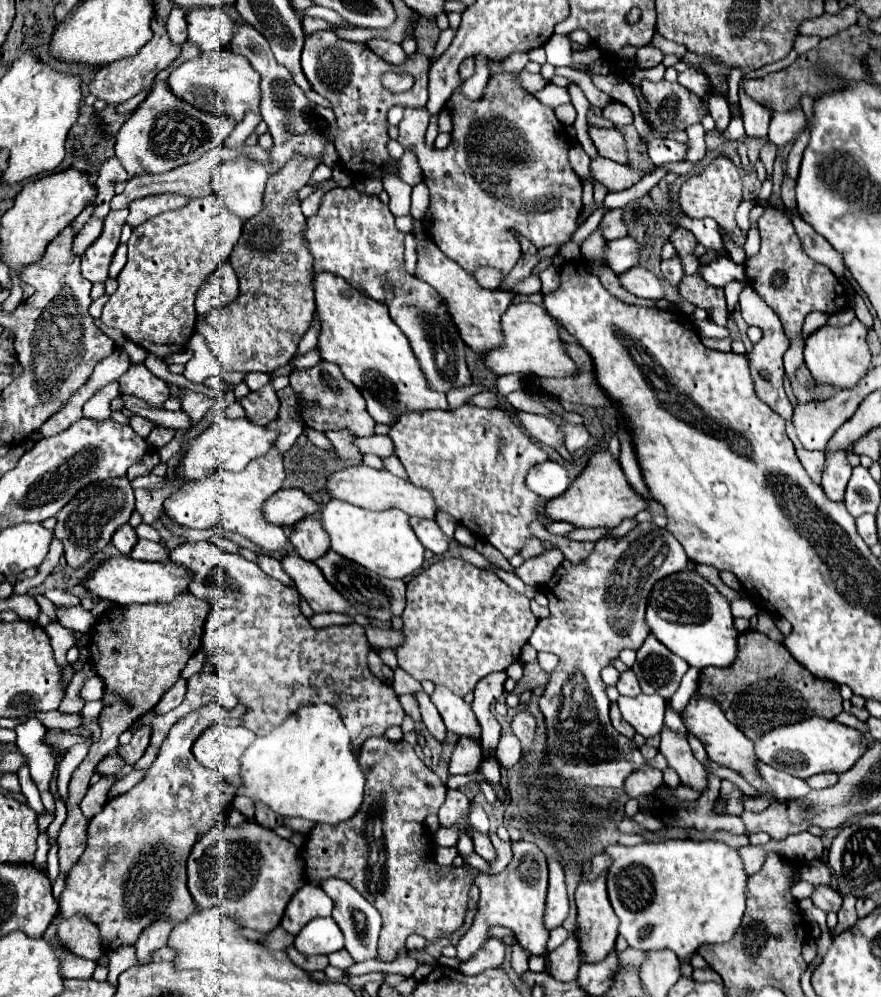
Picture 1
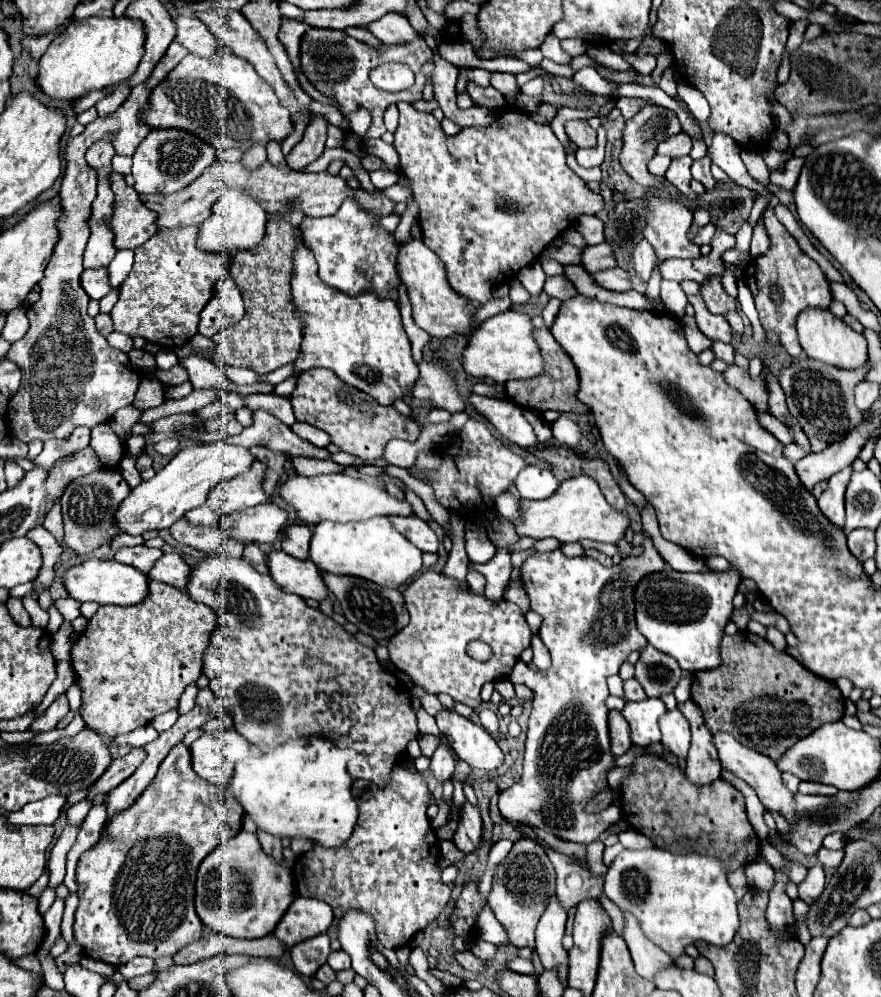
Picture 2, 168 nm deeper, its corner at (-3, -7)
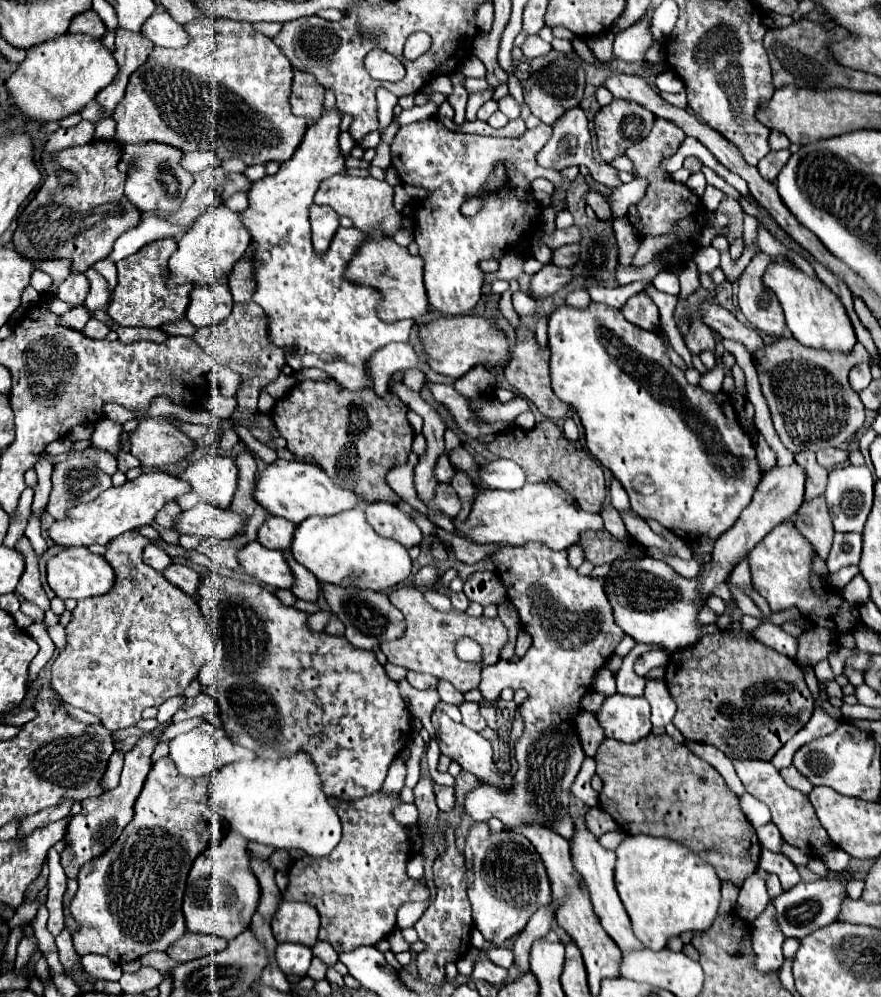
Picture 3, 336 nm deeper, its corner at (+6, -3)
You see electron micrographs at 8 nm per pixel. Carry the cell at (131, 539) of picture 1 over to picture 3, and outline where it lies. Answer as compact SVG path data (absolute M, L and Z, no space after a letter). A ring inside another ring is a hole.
M147 545L147 547L145 547L145 551L143 551L143 561L145 561L149 567L153 567L155 571L159 571L159 573L165 571L165 567L173 563L171 557L169 557L161 547L157 547L157 545Z

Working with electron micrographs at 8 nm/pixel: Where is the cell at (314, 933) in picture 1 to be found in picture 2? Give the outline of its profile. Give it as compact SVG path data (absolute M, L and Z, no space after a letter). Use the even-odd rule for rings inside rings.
M328 933L306 939L290 949L292 963L294 963L296 971L306 977L312 977L316 973L316 969L326 963L330 953L332 953L332 947L330 947Z

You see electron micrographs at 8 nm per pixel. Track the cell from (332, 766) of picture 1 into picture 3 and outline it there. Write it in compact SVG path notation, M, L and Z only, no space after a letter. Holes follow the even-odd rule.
M237 745L237 759L213 771L209 784L209 809L223 817L247 841L273 849L299 849L311 857L329 855L341 841L341 821L321 791L319 773L303 755L265 761L255 751Z

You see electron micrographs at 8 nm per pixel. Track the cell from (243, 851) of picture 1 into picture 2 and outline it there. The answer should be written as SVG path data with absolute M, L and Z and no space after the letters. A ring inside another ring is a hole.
M240 831L236 837L216 845L200 863L196 875L196 913L202 919L204 927L238 939L260 939L274 933L276 923L282 919L284 911L296 897L290 865L292 863L286 859L276 861L274 857L268 857L262 851L256 833Z

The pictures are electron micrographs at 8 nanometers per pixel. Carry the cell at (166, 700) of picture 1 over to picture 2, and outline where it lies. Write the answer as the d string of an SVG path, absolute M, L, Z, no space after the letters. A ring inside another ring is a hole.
M172 709L172 711L164 713L164 715L158 715L158 717L154 717L154 721L152 721L152 727L154 727L156 731L170 729L170 727L176 723L176 719L178 719L178 717L180 717L180 715L178 715L178 709Z

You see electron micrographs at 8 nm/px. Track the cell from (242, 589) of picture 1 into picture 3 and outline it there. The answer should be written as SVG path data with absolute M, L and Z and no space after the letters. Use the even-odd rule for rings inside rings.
M209 573L199 587L199 607L201 613L209 619L215 621L217 625L217 637L223 643L223 667L221 669L207 669L207 665L203 667L203 671L199 673L199 683L203 687L203 691L207 695L211 695L215 699L215 703L221 709L221 721L223 721L223 729L227 731L227 735L231 735L231 741L239 743L241 747L247 747L251 751L257 753L257 757L261 759L283 759L287 755L295 755L299 751L303 751L313 763L315 769L321 775L321 783L323 783L323 793L327 797L335 797L335 799L361 799L365 795L377 793L387 777L387 769L391 765L391 761L399 755L399 751L405 747L407 741L401 741L403 735L410 732L411 713L405 705L405 701L399 695L399 687L395 681L391 681L383 669L383 665L379 665L379 661L375 659L373 651L363 651L357 647L351 647L351 643L347 643L345 637L331 637L327 633L313 633L307 627L307 615L297 611L295 607L287 607L283 605L267 587L261 585L253 585L253 583L243 583L231 577L221 577L215 573Z

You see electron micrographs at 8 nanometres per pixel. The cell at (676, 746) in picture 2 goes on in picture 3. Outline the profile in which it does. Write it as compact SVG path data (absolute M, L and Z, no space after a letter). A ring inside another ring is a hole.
M647 681L645 699L651 705L651 723L667 725L675 715L675 701L671 699L667 685L663 681Z

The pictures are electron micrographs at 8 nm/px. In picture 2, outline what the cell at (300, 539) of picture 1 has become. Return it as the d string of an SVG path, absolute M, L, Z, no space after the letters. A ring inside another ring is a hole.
M292 525L284 531L282 537L282 551L296 559L308 559L310 557L310 537L312 531L308 525Z

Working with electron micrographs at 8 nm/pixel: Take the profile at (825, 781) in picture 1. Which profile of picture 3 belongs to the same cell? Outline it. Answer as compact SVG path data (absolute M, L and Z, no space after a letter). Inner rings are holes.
M791 765L791 767L785 767L783 771L779 771L781 773L781 777L785 779L785 783L787 785L791 785L791 787L795 787L795 789L799 789L801 793L809 793L811 789L813 789L813 785L811 785L811 781L807 779L807 777L803 777L803 775L799 775L799 771L795 771L795 767Z

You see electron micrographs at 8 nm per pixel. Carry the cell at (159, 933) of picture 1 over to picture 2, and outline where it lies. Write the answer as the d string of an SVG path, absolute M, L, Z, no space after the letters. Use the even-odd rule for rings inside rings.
M136 957L128 963L124 963L122 967L118 967L120 973L124 975L124 979L132 979L132 977L140 977L140 975L148 975L156 969L156 963L150 957Z

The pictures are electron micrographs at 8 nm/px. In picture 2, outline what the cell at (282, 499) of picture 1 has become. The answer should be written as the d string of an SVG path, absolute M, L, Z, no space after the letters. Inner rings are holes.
M264 503L264 505L256 505L232 515L226 515L224 521L220 521L220 527L234 539L238 541L252 541L252 543L274 543L274 539L278 537L278 533L286 527L288 521L288 513L284 509L280 509L274 503Z

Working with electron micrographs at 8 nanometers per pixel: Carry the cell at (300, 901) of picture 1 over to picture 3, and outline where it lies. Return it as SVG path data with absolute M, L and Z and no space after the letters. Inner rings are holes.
M283 901L271 921L273 937L279 943L291 941L313 947L317 943L319 931L319 913L309 903Z

